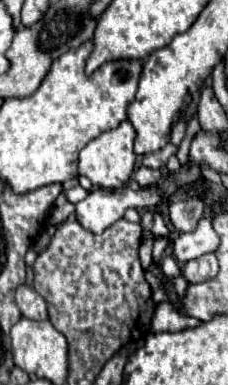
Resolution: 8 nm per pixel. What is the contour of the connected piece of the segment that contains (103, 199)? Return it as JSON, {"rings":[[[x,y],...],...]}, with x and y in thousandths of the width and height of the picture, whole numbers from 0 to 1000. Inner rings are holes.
{"rings":[[[417,486],[338,527],[338,574],[399,605],[452,605],[478,584],[539,564],[566,538],[680,538],[715,522],[697,491],[443,491]]]}

